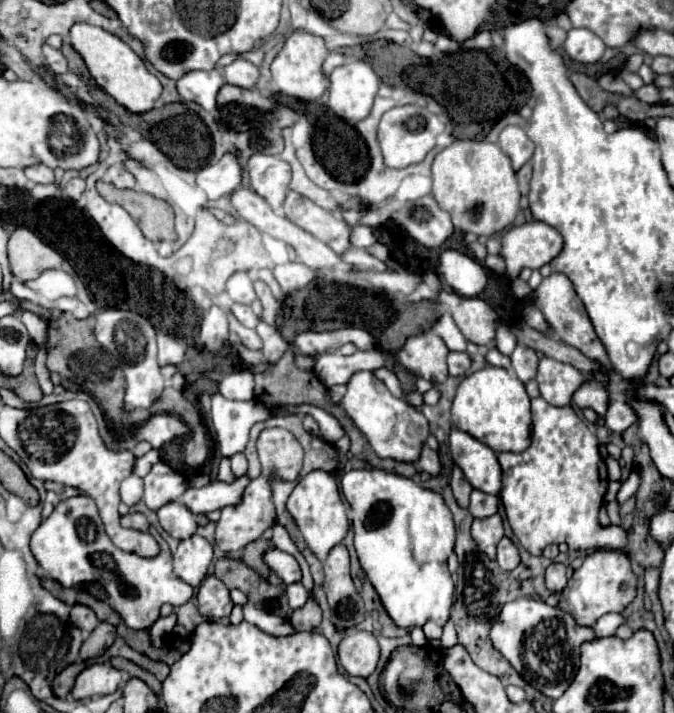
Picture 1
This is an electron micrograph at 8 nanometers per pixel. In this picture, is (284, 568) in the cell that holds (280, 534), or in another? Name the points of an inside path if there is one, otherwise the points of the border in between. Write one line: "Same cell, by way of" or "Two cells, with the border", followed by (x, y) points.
Two cells, with the border (276, 547), (279, 550), (292, 554), (297, 560)

